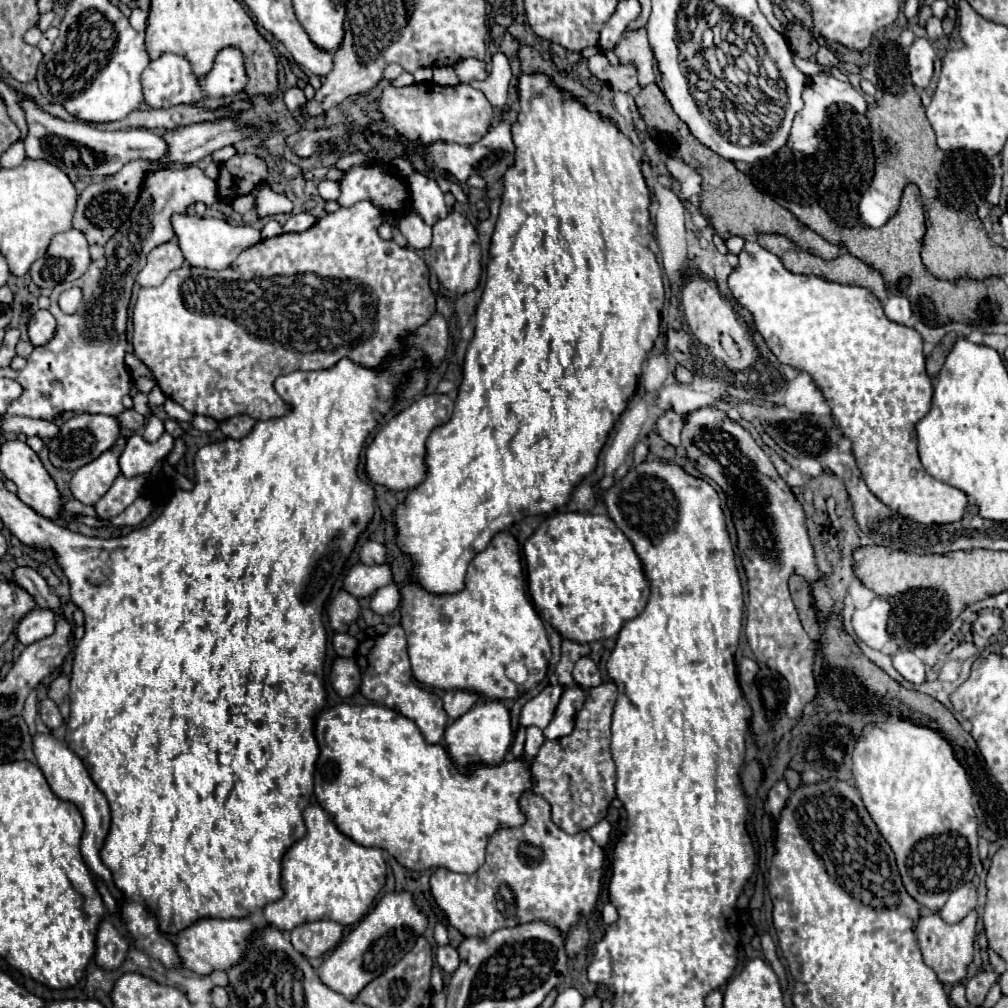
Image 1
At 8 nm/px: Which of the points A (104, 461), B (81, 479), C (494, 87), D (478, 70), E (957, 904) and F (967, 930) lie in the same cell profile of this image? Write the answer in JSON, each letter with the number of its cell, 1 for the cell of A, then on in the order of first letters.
{"A":1,"B":1,"C":2,"D":3,"E":4,"F":5}

